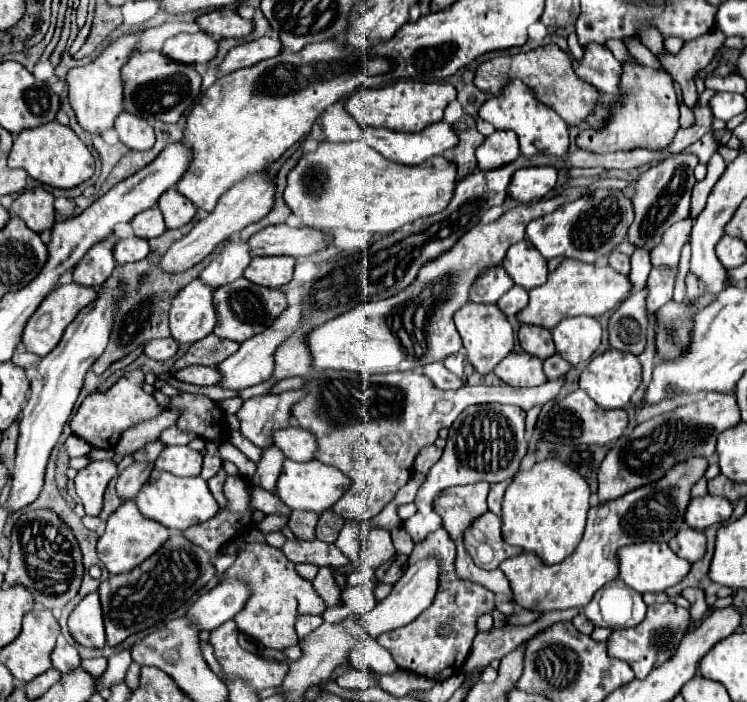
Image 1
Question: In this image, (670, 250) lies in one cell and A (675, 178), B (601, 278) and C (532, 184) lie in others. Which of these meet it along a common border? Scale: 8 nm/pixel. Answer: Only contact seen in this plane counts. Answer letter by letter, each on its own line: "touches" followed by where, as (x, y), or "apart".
A: touches (667, 229)
B: apart
C: apart

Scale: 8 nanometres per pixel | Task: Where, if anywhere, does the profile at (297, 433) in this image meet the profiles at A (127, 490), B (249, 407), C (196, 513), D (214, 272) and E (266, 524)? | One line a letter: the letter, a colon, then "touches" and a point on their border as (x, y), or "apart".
A: apart
B: touches (276, 430)
C: apart
D: apart
E: apart

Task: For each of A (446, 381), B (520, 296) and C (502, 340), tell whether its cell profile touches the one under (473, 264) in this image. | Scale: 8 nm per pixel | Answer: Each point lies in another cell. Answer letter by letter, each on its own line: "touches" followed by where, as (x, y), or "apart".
A: touches (431, 363)
B: apart
C: touches (455, 325)

